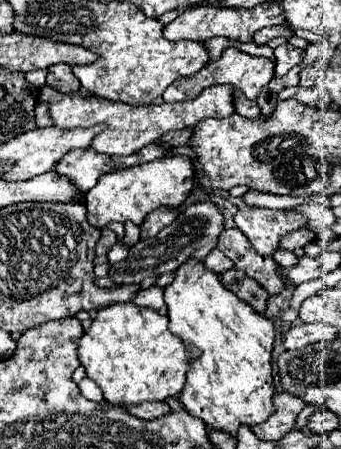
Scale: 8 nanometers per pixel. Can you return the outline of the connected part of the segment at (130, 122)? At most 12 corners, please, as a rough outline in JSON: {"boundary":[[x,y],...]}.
{"boundary":[[233,85],[131,107],[41,89],[55,127],[107,129],[91,147],[131,155],[163,133],[235,113]]}

